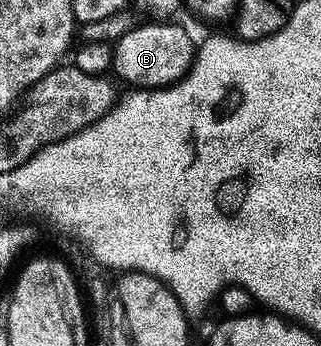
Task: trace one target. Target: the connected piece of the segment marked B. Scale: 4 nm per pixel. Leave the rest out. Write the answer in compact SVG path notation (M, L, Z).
M178 22L144 23L130 28L120 40L114 41L114 71L119 71L120 78L128 80L131 86L138 86L143 90L148 88L166 88L169 84L176 84L191 69L191 64L195 60L196 41L194 39L191 41L190 34L181 25L177 24Z

